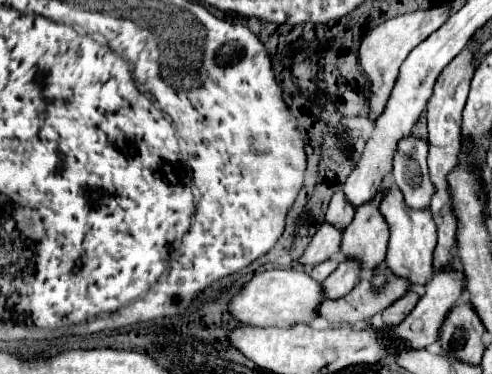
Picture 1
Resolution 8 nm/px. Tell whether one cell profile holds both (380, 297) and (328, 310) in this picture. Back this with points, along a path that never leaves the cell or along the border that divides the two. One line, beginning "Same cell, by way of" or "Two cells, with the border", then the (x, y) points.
Same cell, by way of (356, 315)

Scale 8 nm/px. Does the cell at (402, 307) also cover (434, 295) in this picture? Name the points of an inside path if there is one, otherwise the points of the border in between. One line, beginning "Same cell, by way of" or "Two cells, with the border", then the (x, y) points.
Two cells, with the border (388, 327), (399, 325), (406, 319), (412, 312), (412, 309), (418, 304), (420, 293)

